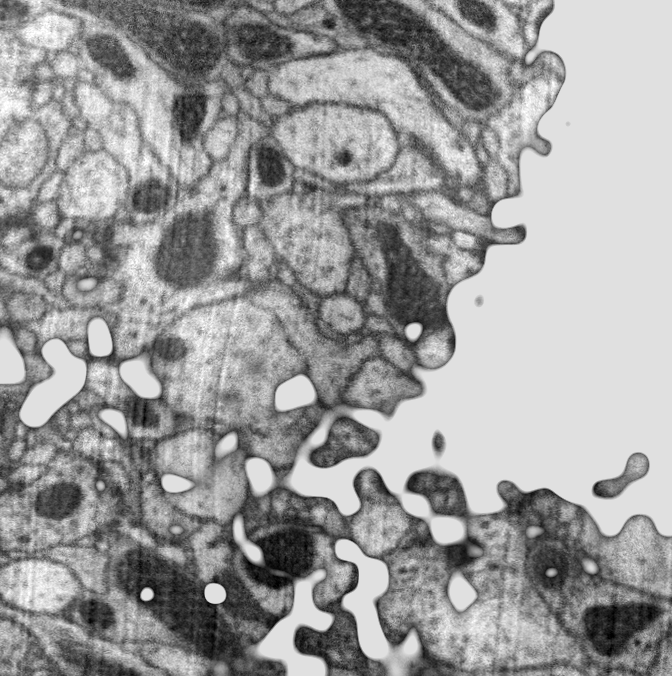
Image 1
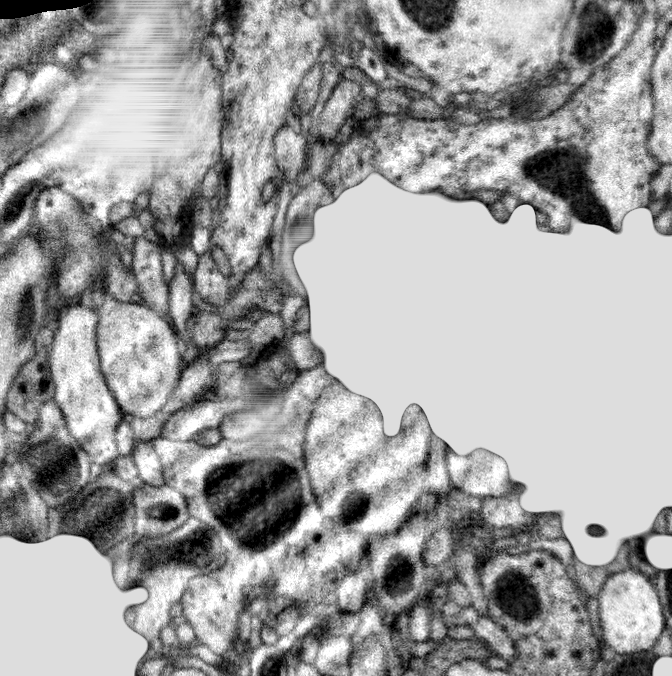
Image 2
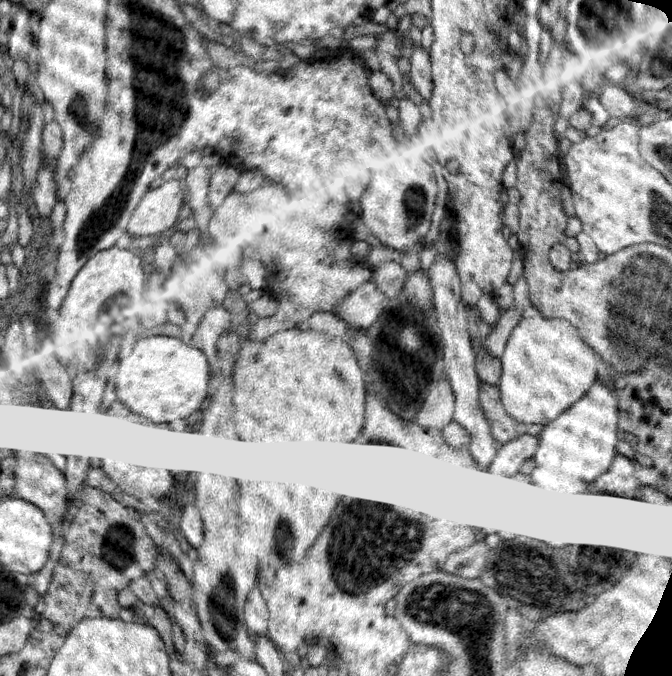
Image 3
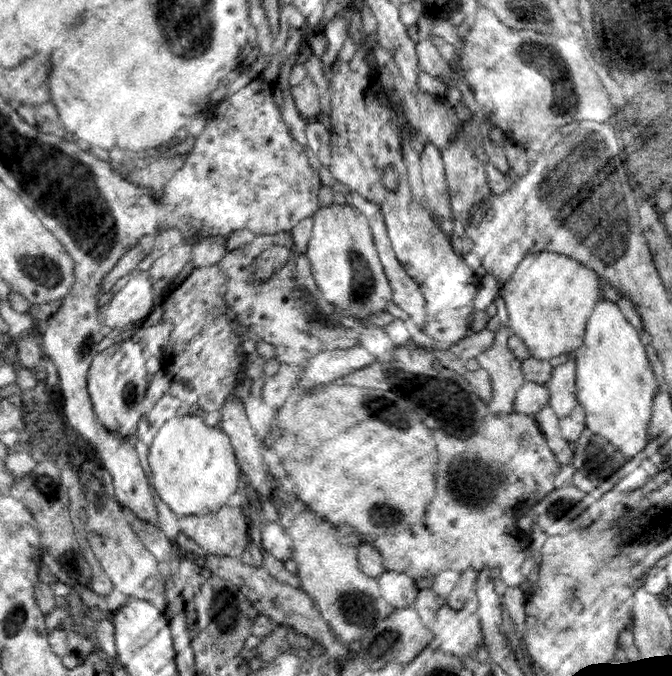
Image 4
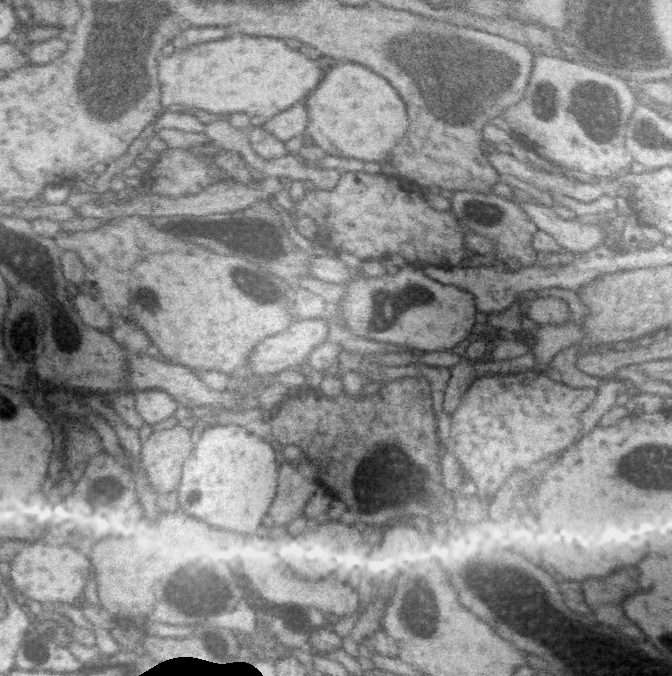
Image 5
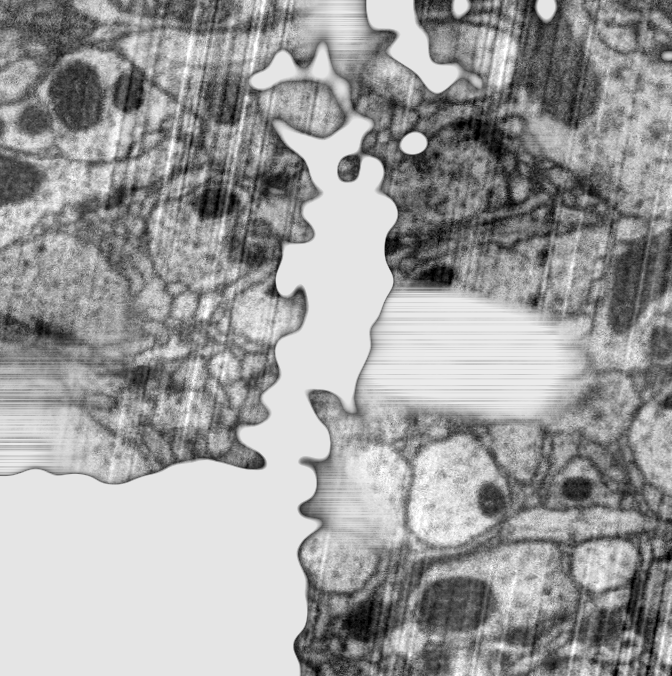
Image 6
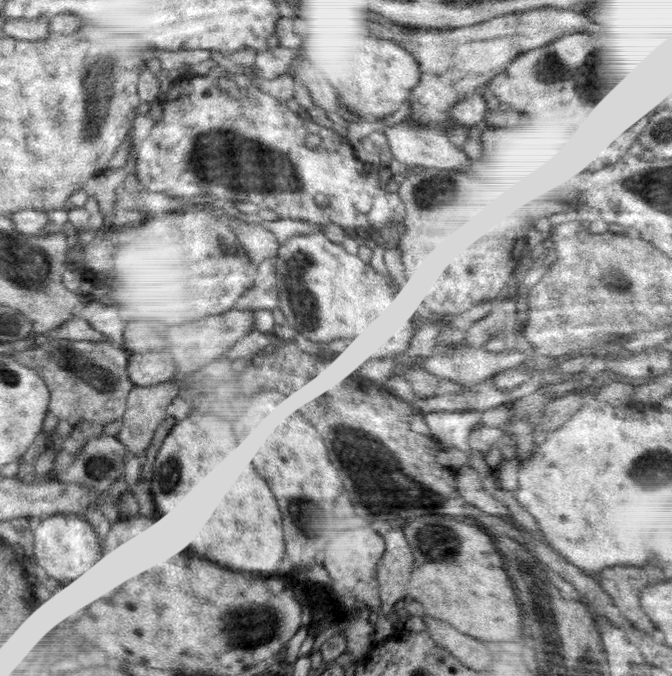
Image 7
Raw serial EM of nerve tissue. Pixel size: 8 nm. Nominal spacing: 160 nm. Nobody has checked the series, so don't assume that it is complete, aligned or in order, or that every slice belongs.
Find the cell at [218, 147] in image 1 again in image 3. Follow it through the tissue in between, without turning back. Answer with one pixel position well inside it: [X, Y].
[511, 455]

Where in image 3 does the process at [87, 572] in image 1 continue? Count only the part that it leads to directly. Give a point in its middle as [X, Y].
[40, 481]

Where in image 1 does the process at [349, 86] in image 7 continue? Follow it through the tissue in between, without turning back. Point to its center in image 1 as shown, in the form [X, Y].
[342, 143]

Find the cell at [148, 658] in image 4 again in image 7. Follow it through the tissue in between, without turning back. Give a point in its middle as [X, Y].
[65, 550]

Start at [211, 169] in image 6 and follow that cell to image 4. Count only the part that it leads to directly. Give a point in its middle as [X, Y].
[392, 35]

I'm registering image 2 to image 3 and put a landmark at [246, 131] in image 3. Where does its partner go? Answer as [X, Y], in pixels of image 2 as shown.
[460, 180]

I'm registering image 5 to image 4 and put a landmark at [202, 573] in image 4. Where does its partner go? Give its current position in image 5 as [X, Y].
[133, 503]

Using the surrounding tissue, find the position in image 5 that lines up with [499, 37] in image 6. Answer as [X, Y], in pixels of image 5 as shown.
[170, 48]

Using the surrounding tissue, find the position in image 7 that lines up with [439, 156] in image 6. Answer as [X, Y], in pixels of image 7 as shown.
[227, 116]

